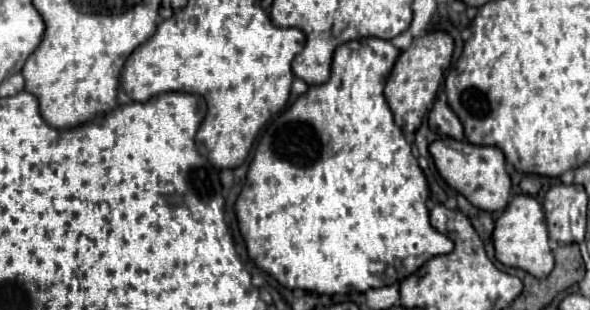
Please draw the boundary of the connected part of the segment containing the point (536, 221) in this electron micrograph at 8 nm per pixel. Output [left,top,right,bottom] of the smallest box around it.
[492,195,554,279]

